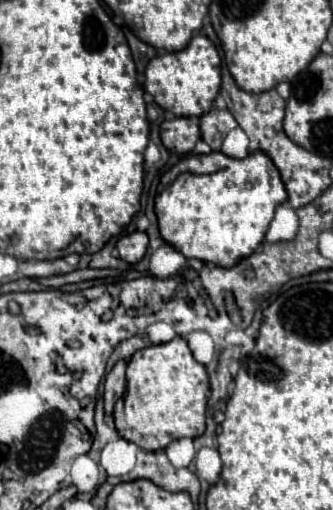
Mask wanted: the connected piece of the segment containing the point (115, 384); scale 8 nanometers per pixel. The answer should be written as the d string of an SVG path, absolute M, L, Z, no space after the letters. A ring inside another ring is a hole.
M120 359L116 361L116 365L112 367L112 371L106 375L106 381L104 381L104 409L106 413L112 415L112 409L114 409L114 403L124 395L126 391L126 361Z

